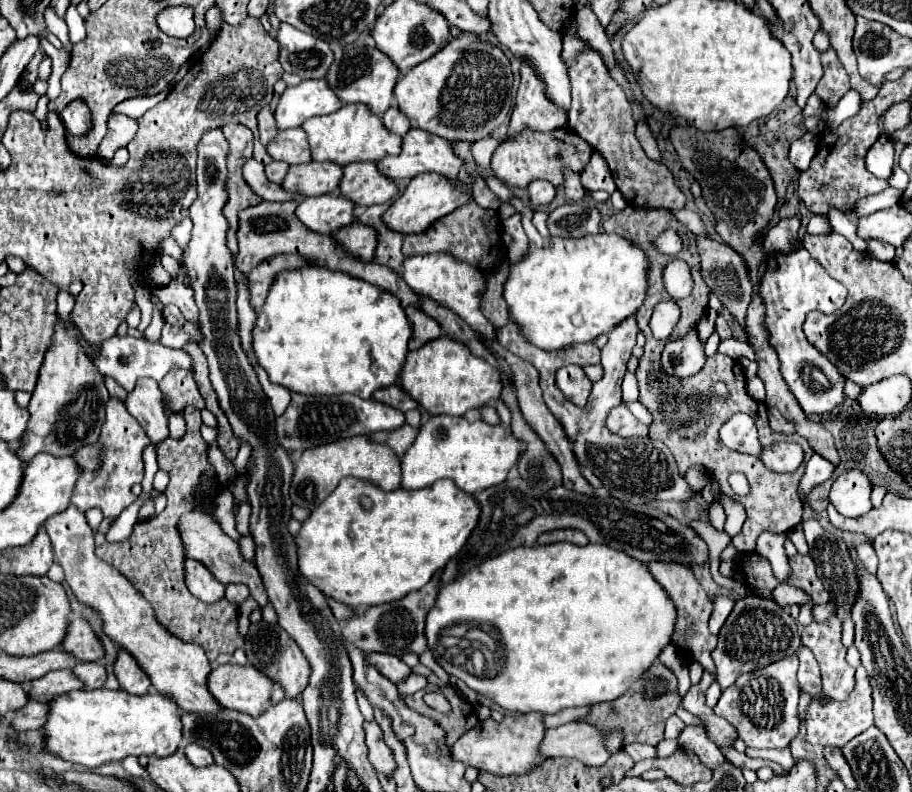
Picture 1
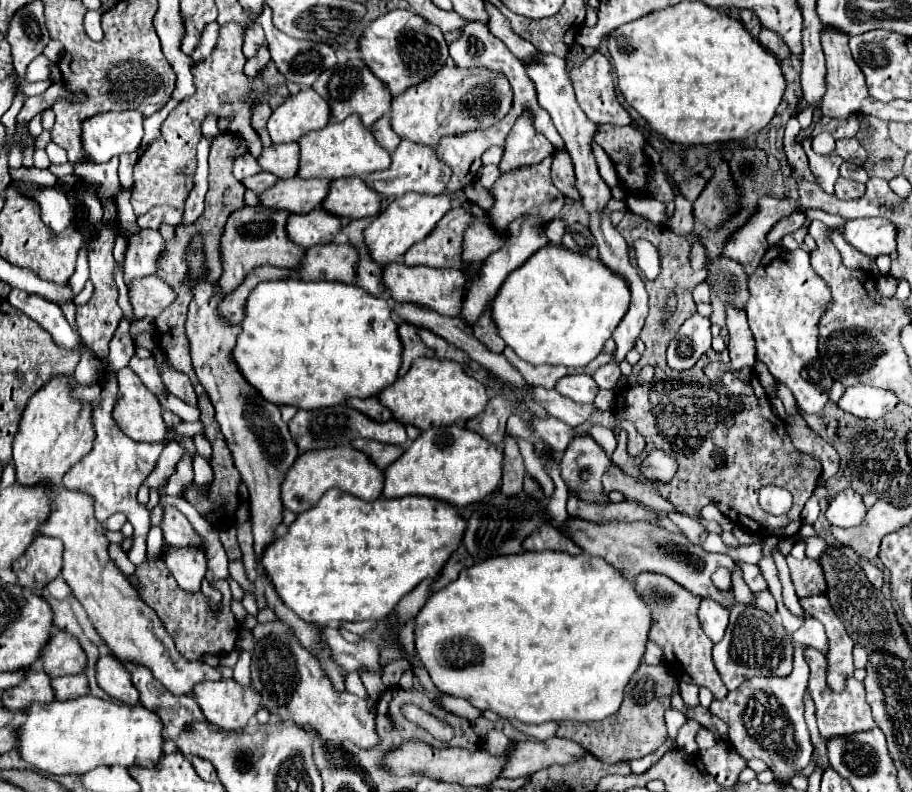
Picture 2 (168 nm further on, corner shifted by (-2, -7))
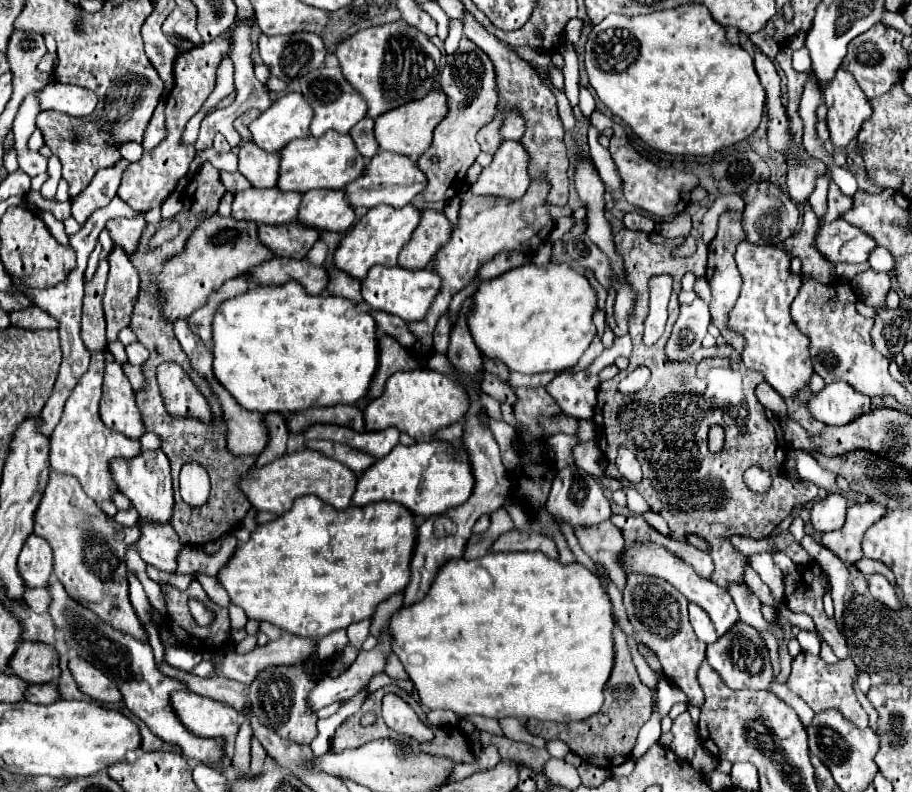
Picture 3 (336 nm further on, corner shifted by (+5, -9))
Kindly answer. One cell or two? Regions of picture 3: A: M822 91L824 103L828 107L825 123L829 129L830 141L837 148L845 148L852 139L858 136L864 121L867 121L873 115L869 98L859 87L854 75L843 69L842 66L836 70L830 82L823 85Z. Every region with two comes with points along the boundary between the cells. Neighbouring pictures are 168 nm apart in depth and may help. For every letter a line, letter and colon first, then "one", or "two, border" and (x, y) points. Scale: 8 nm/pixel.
A: one

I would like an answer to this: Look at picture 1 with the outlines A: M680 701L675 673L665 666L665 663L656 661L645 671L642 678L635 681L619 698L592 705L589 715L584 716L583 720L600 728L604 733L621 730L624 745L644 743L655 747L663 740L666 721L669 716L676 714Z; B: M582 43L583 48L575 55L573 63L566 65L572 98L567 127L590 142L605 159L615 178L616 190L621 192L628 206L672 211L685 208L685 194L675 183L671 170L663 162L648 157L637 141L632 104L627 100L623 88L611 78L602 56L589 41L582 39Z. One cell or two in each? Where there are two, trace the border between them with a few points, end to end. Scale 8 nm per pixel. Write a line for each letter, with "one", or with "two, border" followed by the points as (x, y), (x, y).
A: one
B: one

